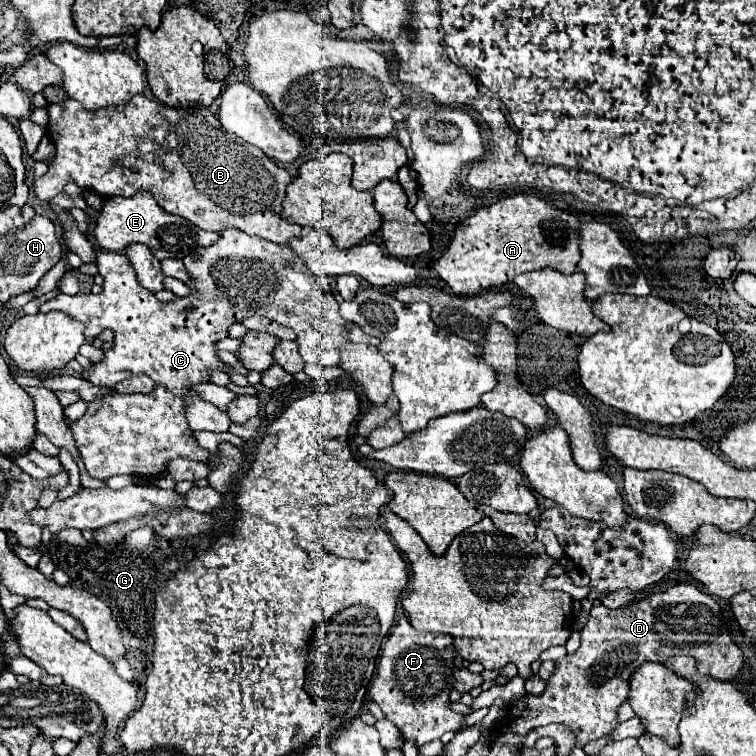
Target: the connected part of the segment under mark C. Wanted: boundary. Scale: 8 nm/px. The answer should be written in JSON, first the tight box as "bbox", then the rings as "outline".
{"bbox":[40,229,378,433],"outline":[[[226,229],[226,231],[220,231],[218,235],[220,235],[220,239],[216,243],[212,243],[210,247],[196,249],[182,259],[186,271],[190,273],[190,281],[186,283],[190,289],[190,295],[186,295],[186,297],[178,297],[168,303],[158,301],[154,297],[154,293],[144,291],[144,287],[140,287],[136,283],[136,273],[132,271],[132,265],[128,263],[128,259],[122,257],[122,253],[104,253],[104,251],[96,249],[98,269],[100,269],[100,275],[104,277],[102,293],[98,293],[98,295],[94,295],[94,293],[56,295],[54,299],[40,305],[40,313],[62,311],[62,313],[74,317],[84,323],[84,327],[86,327],[84,335],[92,337],[92,339],[96,339],[104,329],[114,331],[114,349],[104,353],[106,355],[104,361],[92,365],[90,373],[84,373],[92,385],[114,387],[116,383],[130,379],[134,375],[148,375],[156,385],[164,385],[166,391],[170,391],[172,395],[176,395],[184,401],[186,423],[192,431],[224,433],[224,431],[228,431],[228,427],[232,423],[228,413],[218,409],[212,403],[203,401],[192,387],[198,383],[208,383],[212,367],[218,367],[222,371],[230,369],[228,365],[224,365],[222,361],[216,359],[214,343],[226,337],[228,327],[232,323],[236,323],[236,321],[240,323],[252,315],[262,315],[270,321],[286,325],[296,333],[296,343],[298,343],[302,361],[318,363],[322,367],[338,365],[340,343],[350,343],[350,341],[358,343],[360,341],[360,343],[376,345],[378,339],[366,335],[360,327],[356,327],[356,323],[348,323],[340,317],[338,303],[332,295],[330,279],[316,279],[316,275],[308,275],[308,271],[304,271],[304,263],[300,263],[300,259],[296,259],[296,255],[292,255],[290,247],[278,245],[278,243],[272,243],[272,241],[266,241],[260,237],[252,237],[238,229]]]}

